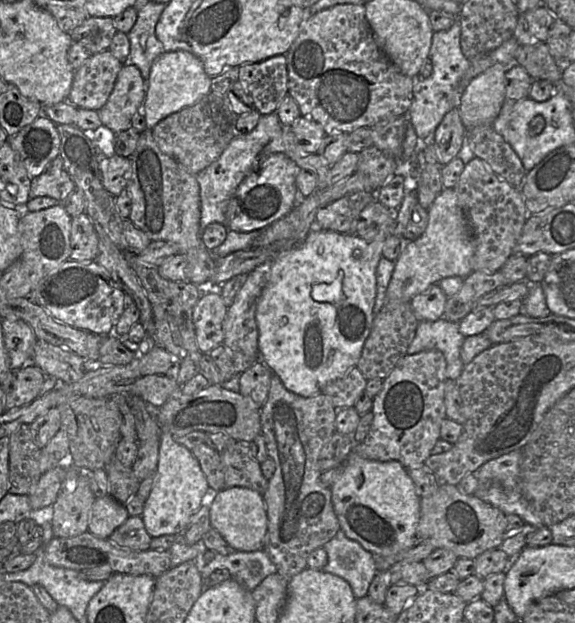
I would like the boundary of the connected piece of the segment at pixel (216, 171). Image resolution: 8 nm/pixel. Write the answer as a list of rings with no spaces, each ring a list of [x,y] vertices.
[[[277,111],[262,115],[252,132],[241,137],[235,135],[220,157],[196,176],[200,188],[200,227],[202,231],[212,223],[225,225],[225,213],[229,200],[239,184],[250,173],[258,169],[263,148],[275,136],[279,136],[283,129]]]

